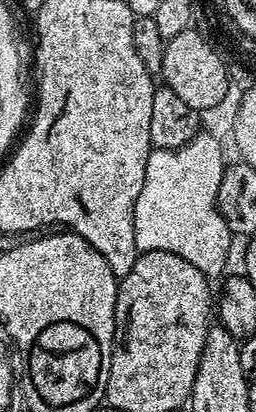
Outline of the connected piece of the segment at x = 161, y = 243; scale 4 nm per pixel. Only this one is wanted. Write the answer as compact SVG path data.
M194 137L188 139L182 147L152 150L145 165L145 181L141 185L133 213L133 233L140 252L177 253L177 257L185 257L189 265L197 265L197 269L201 269L201 273L208 277L222 276L228 270L227 258L231 255L233 236L229 225L221 217L217 201L224 166L225 159L203 159L203 147L195 147Z

